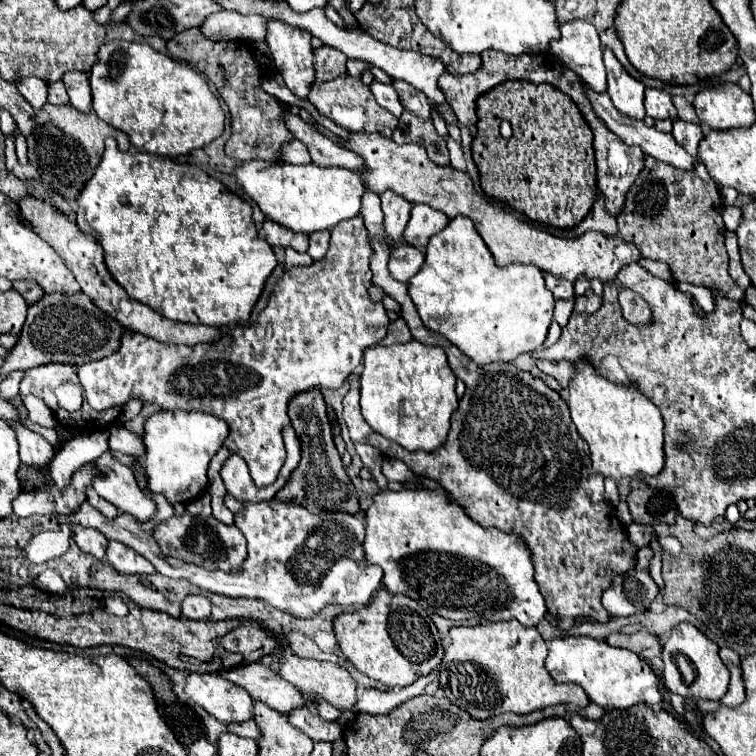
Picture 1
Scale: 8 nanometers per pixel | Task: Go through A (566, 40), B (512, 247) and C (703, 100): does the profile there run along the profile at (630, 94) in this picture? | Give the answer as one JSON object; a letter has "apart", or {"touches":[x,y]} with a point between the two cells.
{"A":{"touches":[605,69]},"B":"apart","C":"apart"}

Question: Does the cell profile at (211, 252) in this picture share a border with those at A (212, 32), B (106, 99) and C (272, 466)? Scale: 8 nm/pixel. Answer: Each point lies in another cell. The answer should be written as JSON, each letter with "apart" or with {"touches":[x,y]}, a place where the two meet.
{"A":"apart","B":{"touches":[155,154]},"C":{"touches":[237,325]}}

